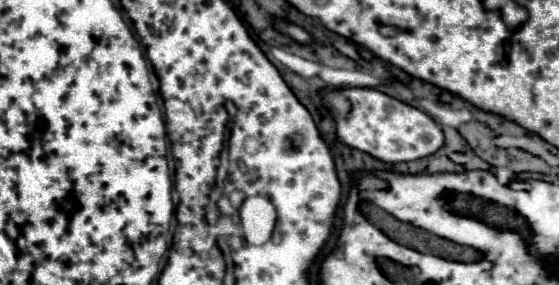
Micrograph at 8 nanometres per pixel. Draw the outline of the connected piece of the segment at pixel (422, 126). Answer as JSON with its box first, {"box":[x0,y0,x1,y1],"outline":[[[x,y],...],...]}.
{"box":[336,87,443,165],"outline":[[[353,87],[344,91],[351,91],[349,103],[353,103],[345,117],[336,118],[337,137],[345,145],[370,153],[388,165],[429,157],[437,149],[441,149],[443,131],[427,113],[403,101],[397,101],[378,89]]]}

